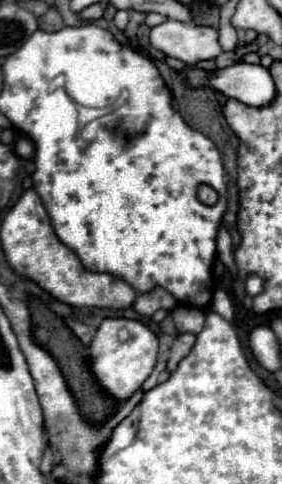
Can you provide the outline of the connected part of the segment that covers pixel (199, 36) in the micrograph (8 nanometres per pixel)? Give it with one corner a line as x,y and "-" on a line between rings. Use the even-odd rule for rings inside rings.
166,19
162,25
152,27
150,45
188,65
196,65
204,59
216,59
222,53
218,45
218,31
214,27
174,19

